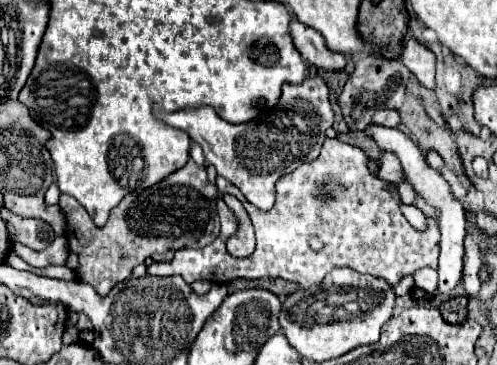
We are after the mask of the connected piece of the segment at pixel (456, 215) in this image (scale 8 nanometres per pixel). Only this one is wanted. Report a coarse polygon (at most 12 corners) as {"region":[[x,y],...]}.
{"region":[[369,126],[381,150],[401,160],[407,180],[439,212],[439,290],[463,270],[463,204],[425,154],[397,128]]}

